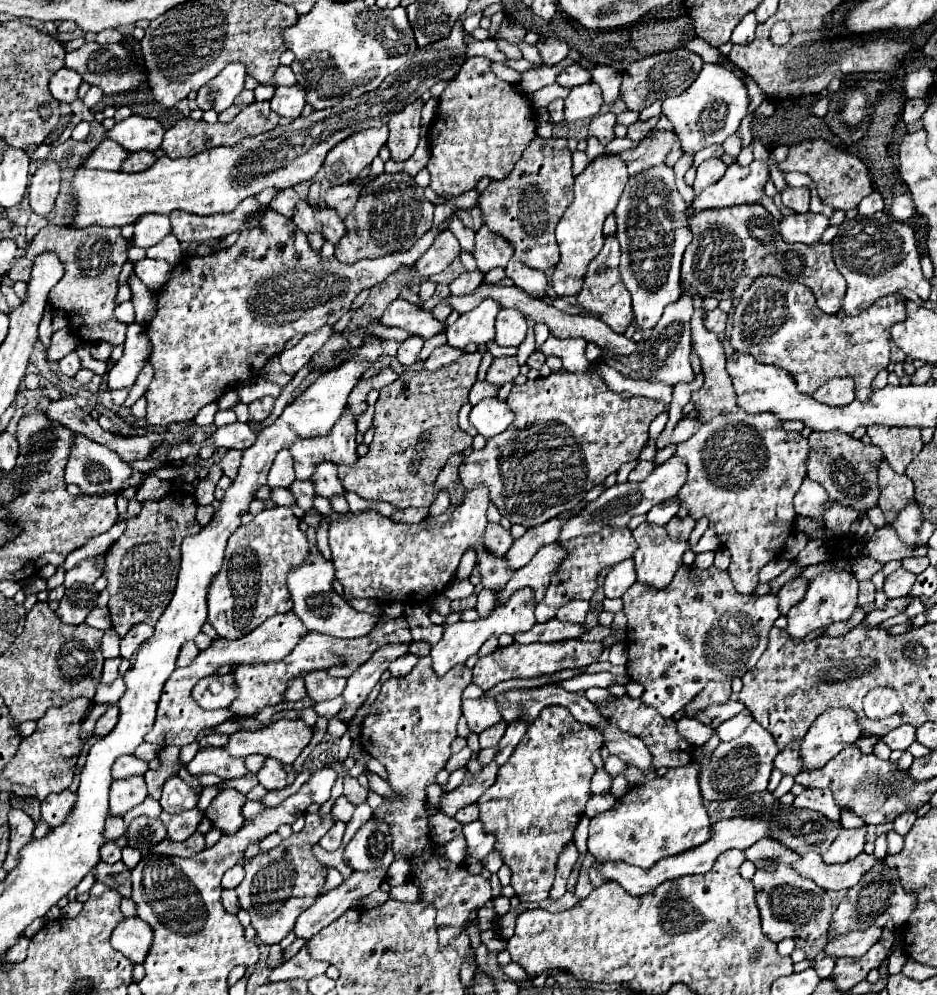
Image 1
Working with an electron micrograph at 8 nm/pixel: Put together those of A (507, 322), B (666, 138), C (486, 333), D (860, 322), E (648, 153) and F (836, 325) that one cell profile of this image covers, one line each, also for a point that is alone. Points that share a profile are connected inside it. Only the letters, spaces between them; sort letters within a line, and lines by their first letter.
A
B E
C
D F

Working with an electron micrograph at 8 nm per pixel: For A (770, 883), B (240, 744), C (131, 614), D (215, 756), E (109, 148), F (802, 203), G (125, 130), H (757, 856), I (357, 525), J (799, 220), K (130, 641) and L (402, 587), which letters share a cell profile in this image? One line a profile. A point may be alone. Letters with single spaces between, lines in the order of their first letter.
A
B
C
D
E
F
G
H
I L
J
K

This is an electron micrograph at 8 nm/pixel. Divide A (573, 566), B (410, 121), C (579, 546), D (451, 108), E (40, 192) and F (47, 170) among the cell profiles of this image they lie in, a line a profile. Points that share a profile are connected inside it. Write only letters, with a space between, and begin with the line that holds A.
A C
B
D
E F

